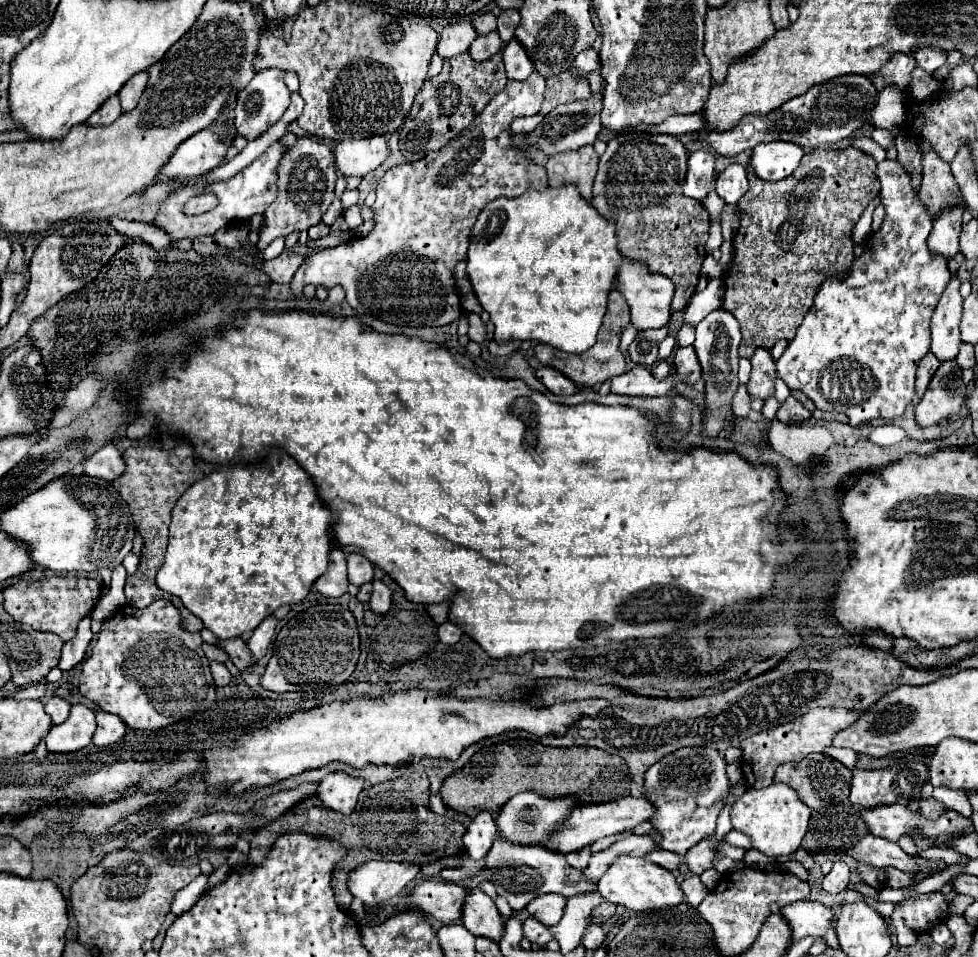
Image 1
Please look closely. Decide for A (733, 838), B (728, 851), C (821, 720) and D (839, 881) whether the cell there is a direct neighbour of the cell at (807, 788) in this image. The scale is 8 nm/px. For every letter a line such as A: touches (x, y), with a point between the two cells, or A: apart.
A: apart
B: apart
C: touches (793, 762)
D: apart

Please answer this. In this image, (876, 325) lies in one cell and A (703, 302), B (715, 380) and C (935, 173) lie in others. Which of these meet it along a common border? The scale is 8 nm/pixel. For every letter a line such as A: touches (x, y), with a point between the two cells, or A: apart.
A: apart
B: apart
C: touches (925, 204)

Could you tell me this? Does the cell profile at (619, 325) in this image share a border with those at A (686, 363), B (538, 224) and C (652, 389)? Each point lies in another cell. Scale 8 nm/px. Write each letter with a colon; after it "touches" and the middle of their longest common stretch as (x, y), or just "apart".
A: apart
B: touches (596, 338)
C: touches (618, 374)

